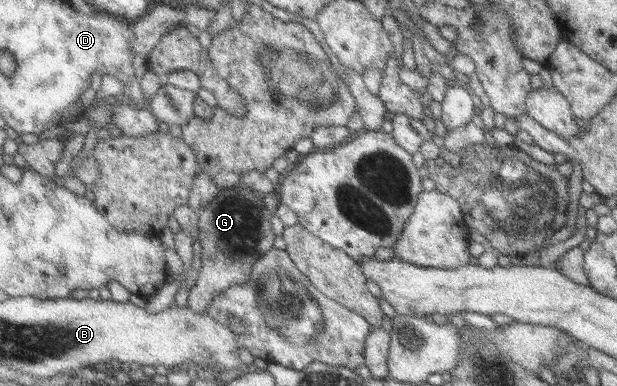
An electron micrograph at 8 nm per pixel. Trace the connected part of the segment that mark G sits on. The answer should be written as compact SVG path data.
M244 185L240 187L228 188L220 190L218 196L206 204L204 208L200 208L197 212L200 215L199 219L199 235L196 239L203 248L203 252L200 254L202 267L198 271L199 276L189 292L187 307L190 307L193 311L199 313L208 313L208 307L212 303L213 299L222 293L230 289L235 285L244 285L251 278L253 267L259 261L260 257L267 254L272 248L274 248L274 231L272 231L272 215L277 215L275 211L270 211L264 206L263 196L259 192L252 191L250 188L246 188Z

